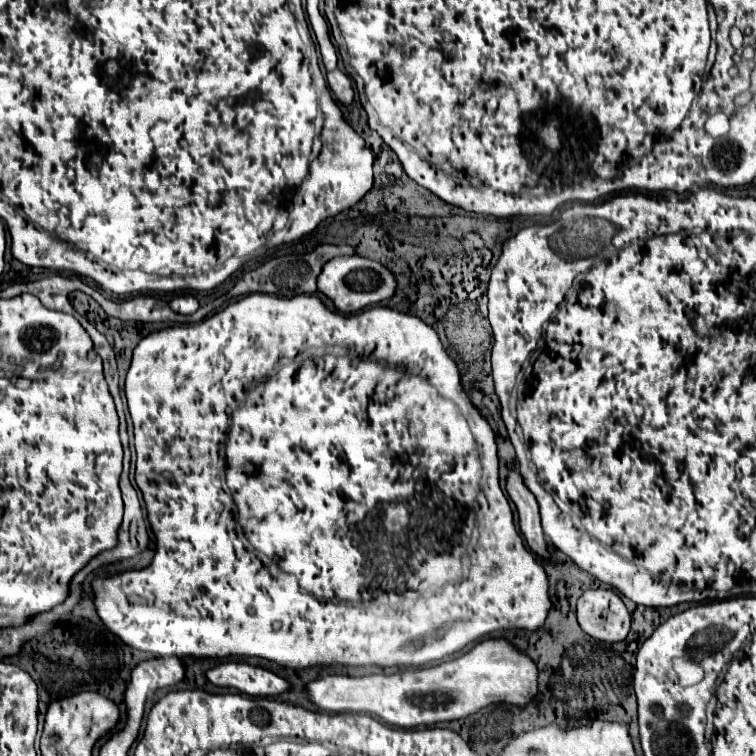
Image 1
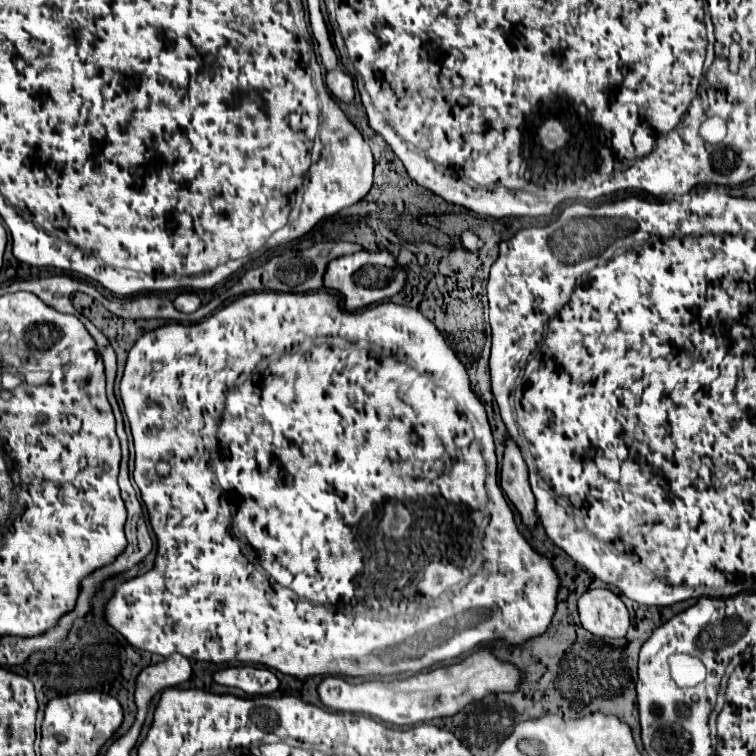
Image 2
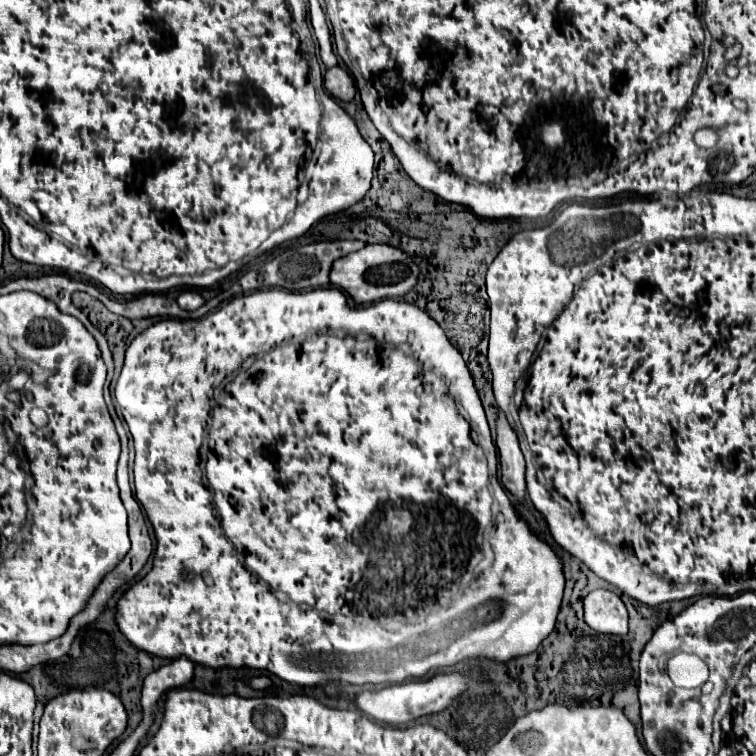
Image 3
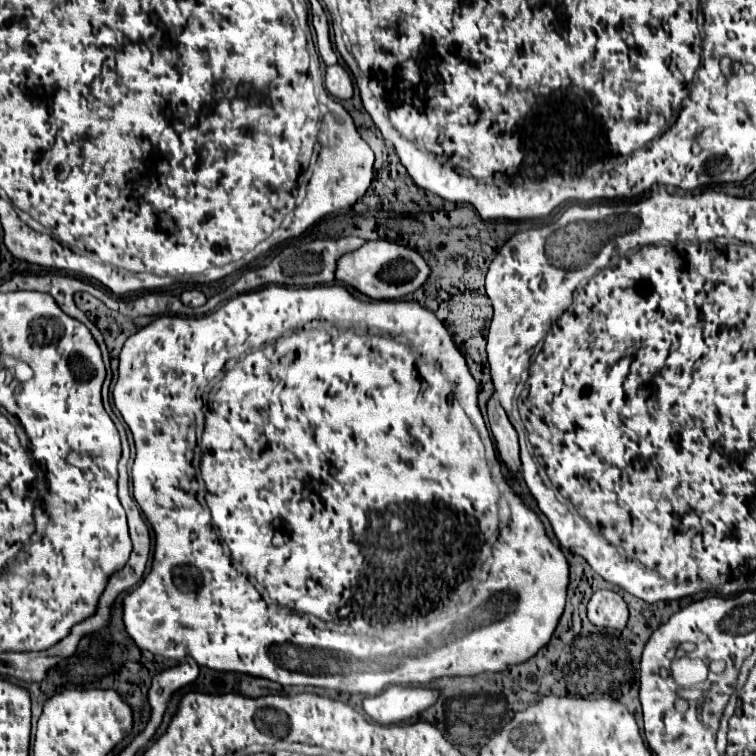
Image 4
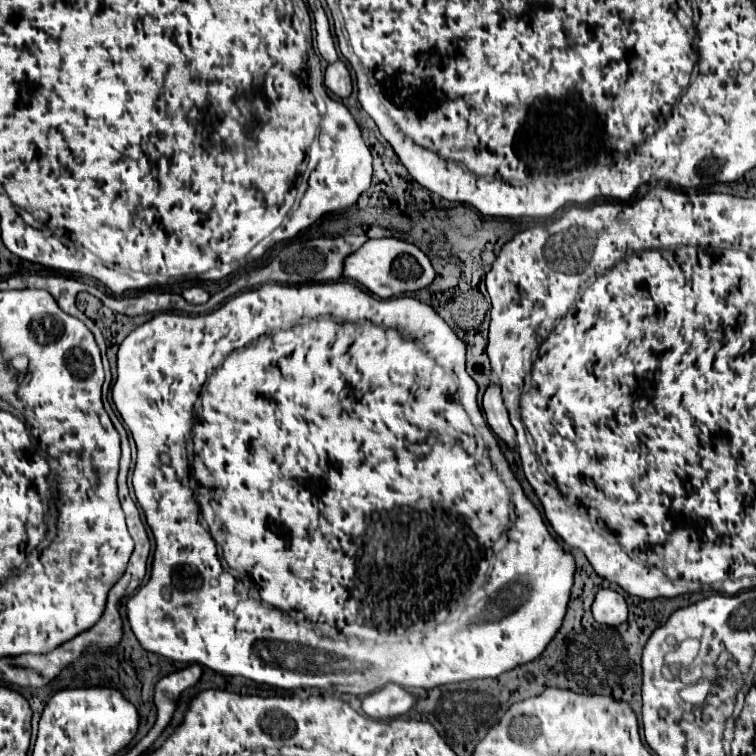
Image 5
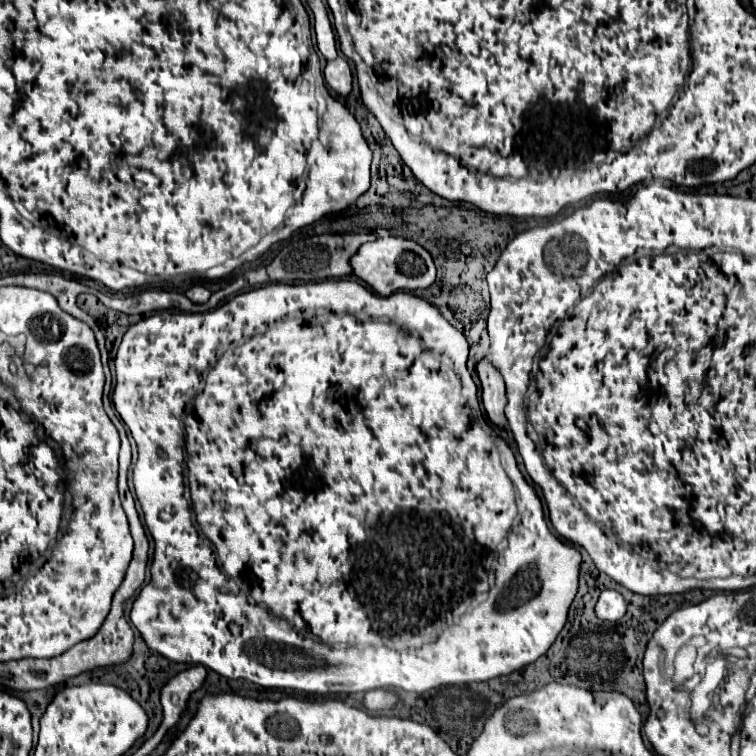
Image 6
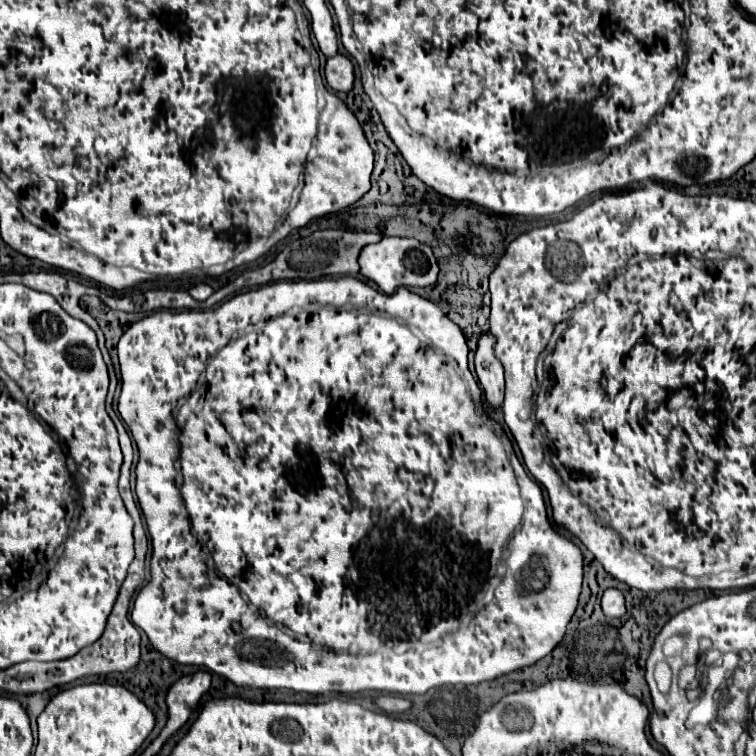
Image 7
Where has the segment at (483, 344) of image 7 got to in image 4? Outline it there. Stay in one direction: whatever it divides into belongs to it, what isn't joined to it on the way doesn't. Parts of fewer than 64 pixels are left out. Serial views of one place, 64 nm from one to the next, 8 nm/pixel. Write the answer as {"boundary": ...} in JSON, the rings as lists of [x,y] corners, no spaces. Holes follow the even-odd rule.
{"boundary":[[[496,398],[488,402],[488,418],[490,418],[490,428],[496,438],[496,448],[498,456],[504,462],[504,466],[510,472],[510,480],[514,480],[514,474],[520,474],[520,450],[518,450],[518,436],[514,426],[510,424],[504,408],[498,404]]]}

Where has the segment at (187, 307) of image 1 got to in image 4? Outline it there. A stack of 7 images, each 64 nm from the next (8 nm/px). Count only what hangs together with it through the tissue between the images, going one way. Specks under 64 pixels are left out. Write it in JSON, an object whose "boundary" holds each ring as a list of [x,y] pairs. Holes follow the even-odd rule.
{"boundary":[[[186,290],[186,292],[182,292],[180,300],[182,300],[184,306],[190,306],[190,308],[206,304],[206,296],[200,290]]]}

